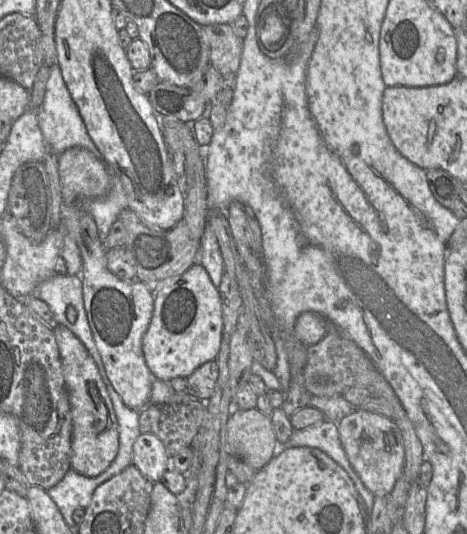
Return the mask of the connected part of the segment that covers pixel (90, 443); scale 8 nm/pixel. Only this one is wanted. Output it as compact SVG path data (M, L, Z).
M58 324L57 327L54 329L54 334L56 337L57 346L59 349L61 362L62 362L62 369L63 369L63 376L65 380L65 384L67 386L68 395L69 395L69 401L71 406L71 415L72 415L72 448L71 448L71 467L78 472L81 475L87 476L87 477L96 477L103 473L113 462L113 460L116 458L119 450L119 431L118 431L118 422L117 417L114 411L114 407L111 401L111 398L109 396L109 393L107 391L106 385L104 384L102 377L100 375L100 372L98 370L98 367L92 358L92 356L89 354L87 348L84 346L84 344L81 342L81 340L66 326Z

